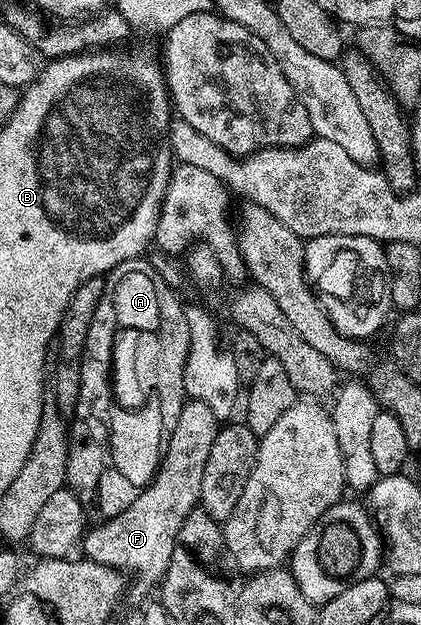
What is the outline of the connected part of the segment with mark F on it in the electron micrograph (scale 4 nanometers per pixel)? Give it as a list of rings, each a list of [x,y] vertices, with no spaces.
[[[184,400],[175,429],[162,450],[155,478],[137,499],[133,499],[133,503],[129,503],[129,507],[125,507],[125,511],[91,527],[95,529],[86,530],[81,541],[82,556],[88,561],[111,565],[128,574],[131,572],[143,585],[162,582],[173,555],[175,534],[191,510],[199,505],[205,459],[209,459],[209,450],[213,448],[213,439],[220,428],[220,422],[205,403]]]

